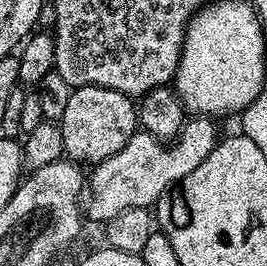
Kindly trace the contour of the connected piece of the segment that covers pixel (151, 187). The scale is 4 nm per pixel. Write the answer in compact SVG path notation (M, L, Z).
M190 117L185 120L177 138L167 145L146 130L139 129L120 153L93 164L88 175L88 215L105 224L106 220L124 213L129 207L153 208L163 195L178 186L200 161L212 153L218 144L220 132L214 128L215 120L210 117Z

